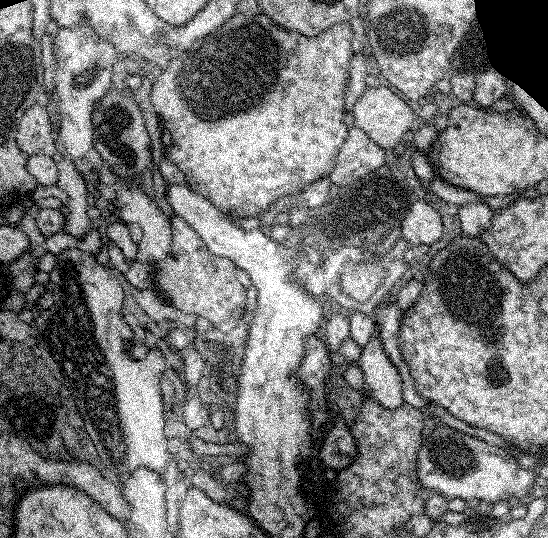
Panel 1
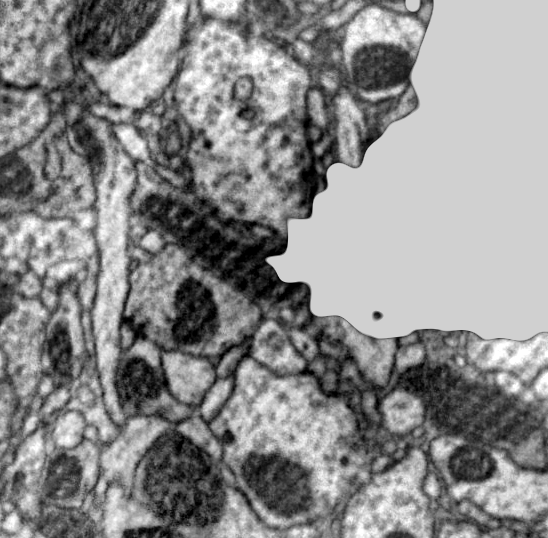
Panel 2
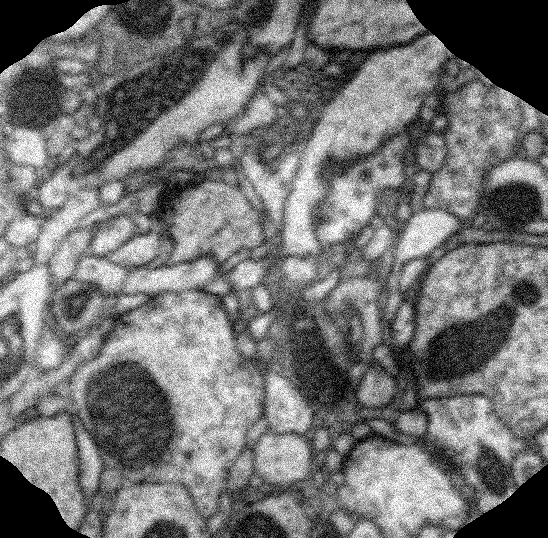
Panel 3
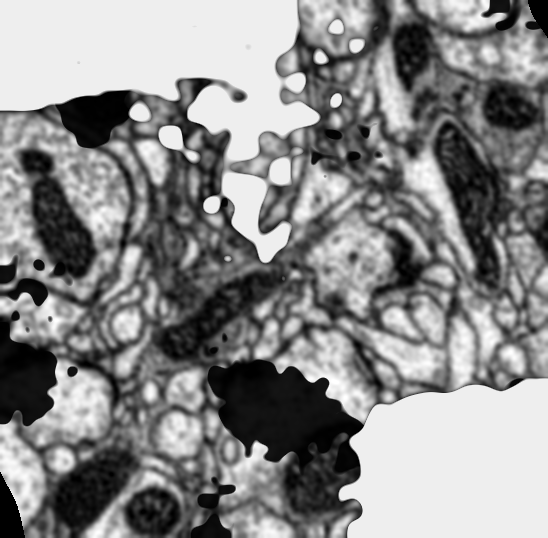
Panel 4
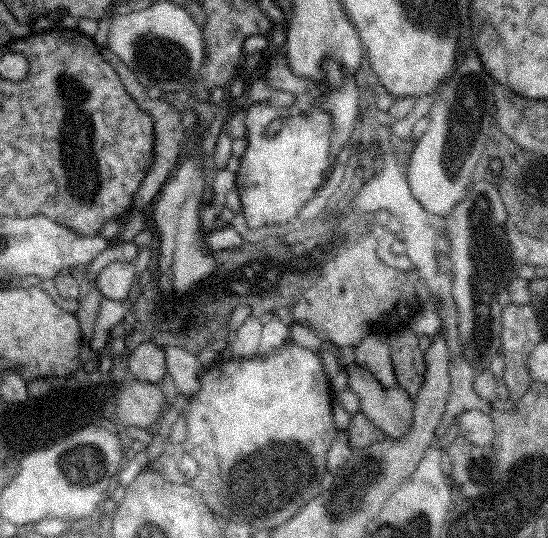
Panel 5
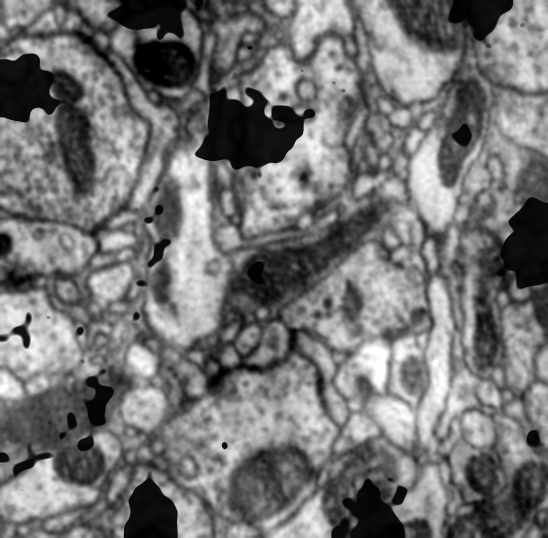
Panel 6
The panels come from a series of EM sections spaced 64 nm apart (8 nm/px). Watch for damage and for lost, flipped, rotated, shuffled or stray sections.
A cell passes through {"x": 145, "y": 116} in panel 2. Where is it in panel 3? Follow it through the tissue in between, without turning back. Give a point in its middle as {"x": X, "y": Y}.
{"x": 316, "y": 58}

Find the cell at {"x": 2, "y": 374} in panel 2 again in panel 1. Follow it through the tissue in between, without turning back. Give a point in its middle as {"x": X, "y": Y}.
{"x": 5, "y": 244}

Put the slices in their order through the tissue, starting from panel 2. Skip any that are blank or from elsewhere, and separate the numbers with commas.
2, 6, 5, 4, 3, 1

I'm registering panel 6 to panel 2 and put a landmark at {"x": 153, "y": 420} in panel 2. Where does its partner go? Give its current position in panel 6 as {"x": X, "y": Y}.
{"x": 394, "y": 420}

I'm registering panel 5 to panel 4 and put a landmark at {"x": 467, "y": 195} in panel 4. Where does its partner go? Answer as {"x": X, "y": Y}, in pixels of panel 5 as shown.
{"x": 480, "y": 255}

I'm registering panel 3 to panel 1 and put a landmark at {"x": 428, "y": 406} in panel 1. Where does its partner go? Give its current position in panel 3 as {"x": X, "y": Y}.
{"x": 476, "y": 234}

